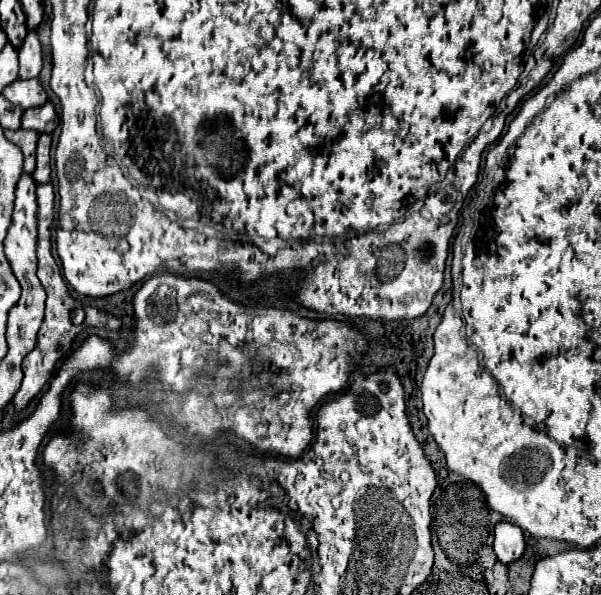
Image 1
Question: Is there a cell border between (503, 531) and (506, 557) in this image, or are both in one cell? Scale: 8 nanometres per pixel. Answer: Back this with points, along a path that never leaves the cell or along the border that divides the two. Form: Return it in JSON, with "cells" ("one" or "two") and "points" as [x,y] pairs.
{"cells":"one","points":[[508,555]]}

